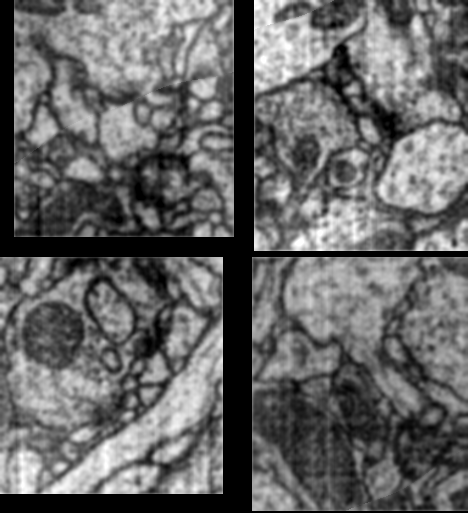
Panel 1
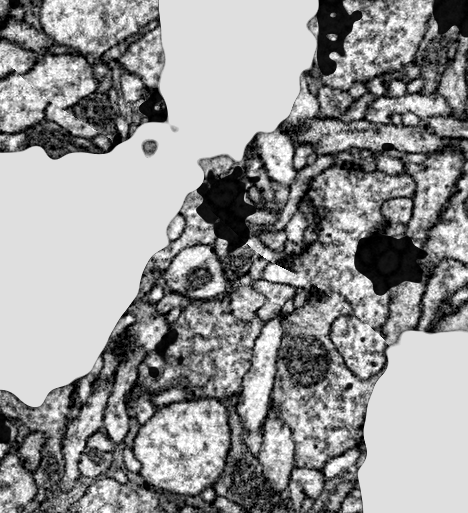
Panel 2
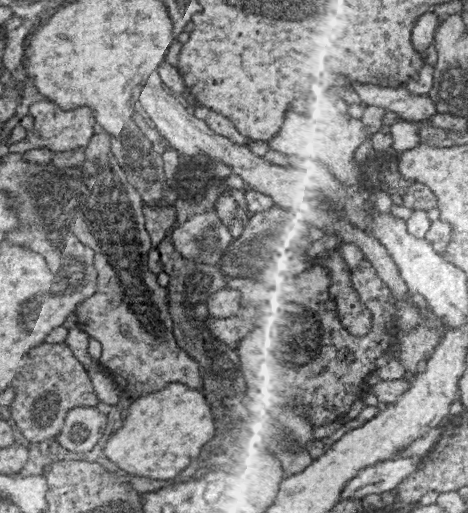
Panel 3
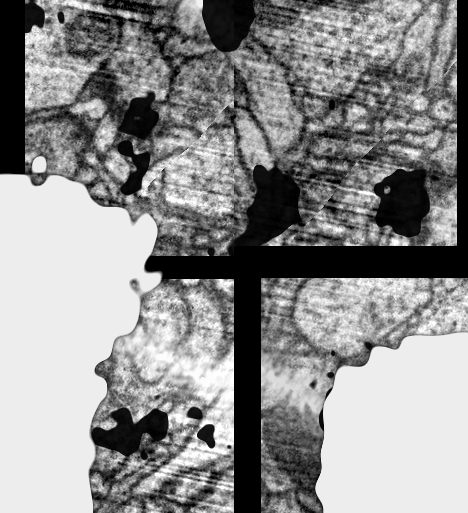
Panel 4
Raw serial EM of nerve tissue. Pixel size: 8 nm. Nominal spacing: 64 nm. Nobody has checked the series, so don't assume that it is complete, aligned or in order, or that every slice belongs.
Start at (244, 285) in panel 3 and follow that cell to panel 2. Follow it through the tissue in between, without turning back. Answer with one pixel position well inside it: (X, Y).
(276, 295)

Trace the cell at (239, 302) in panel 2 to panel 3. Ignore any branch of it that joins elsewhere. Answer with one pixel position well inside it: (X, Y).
(225, 302)

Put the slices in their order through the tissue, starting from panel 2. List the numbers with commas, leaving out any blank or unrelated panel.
2, 4, 1, 3

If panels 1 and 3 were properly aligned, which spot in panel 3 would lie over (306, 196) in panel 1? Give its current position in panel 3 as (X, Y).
(43, 459)

